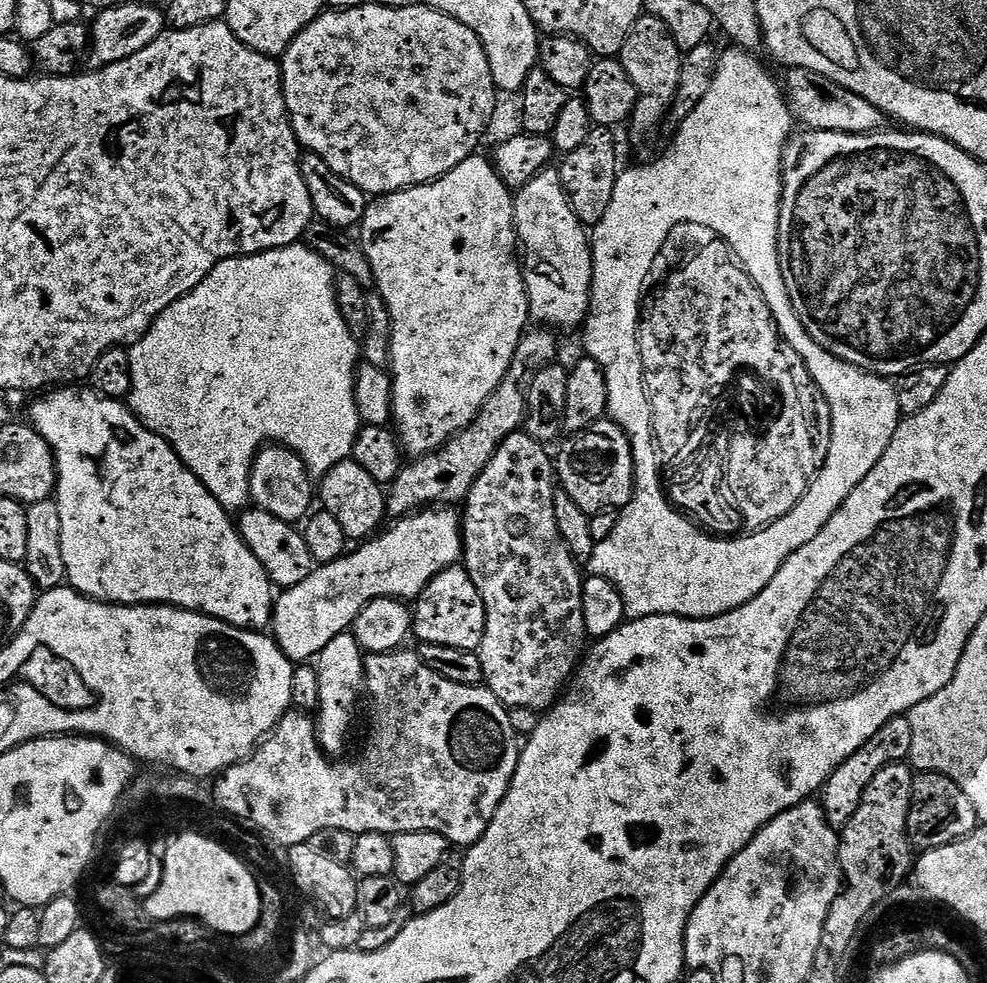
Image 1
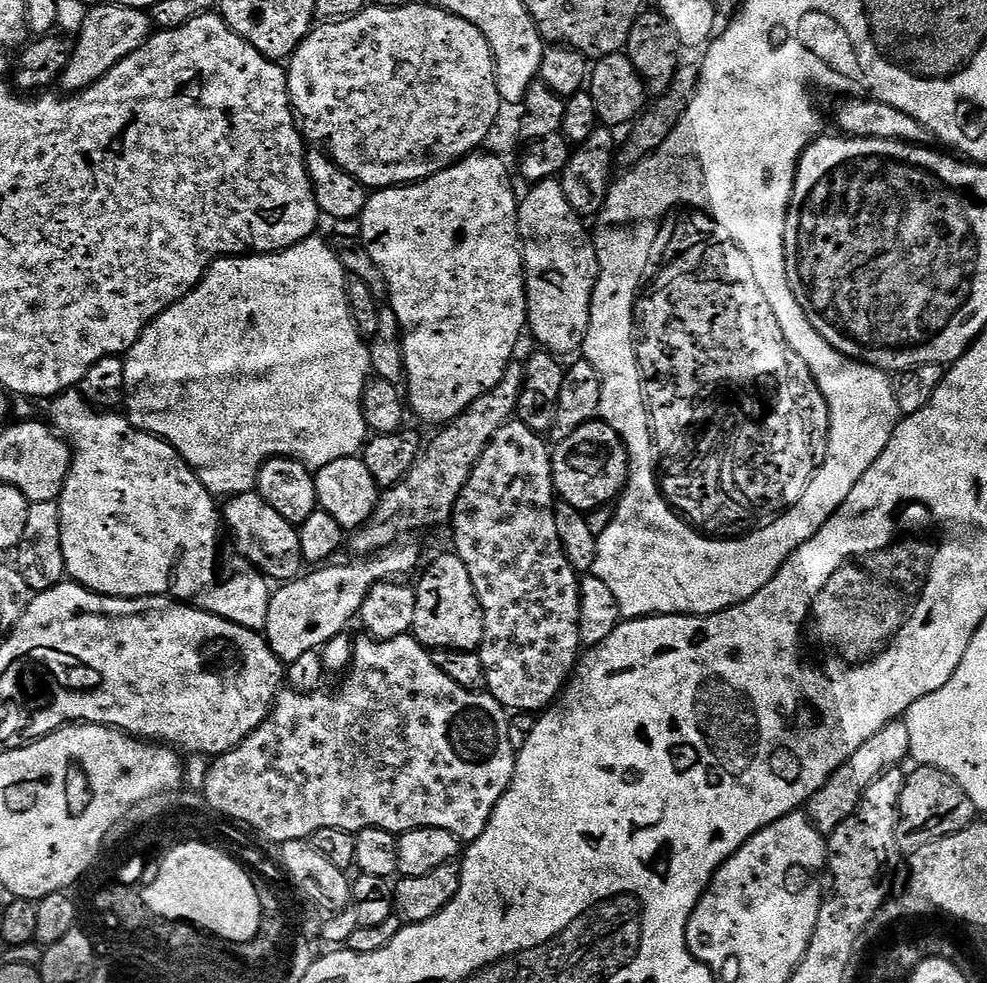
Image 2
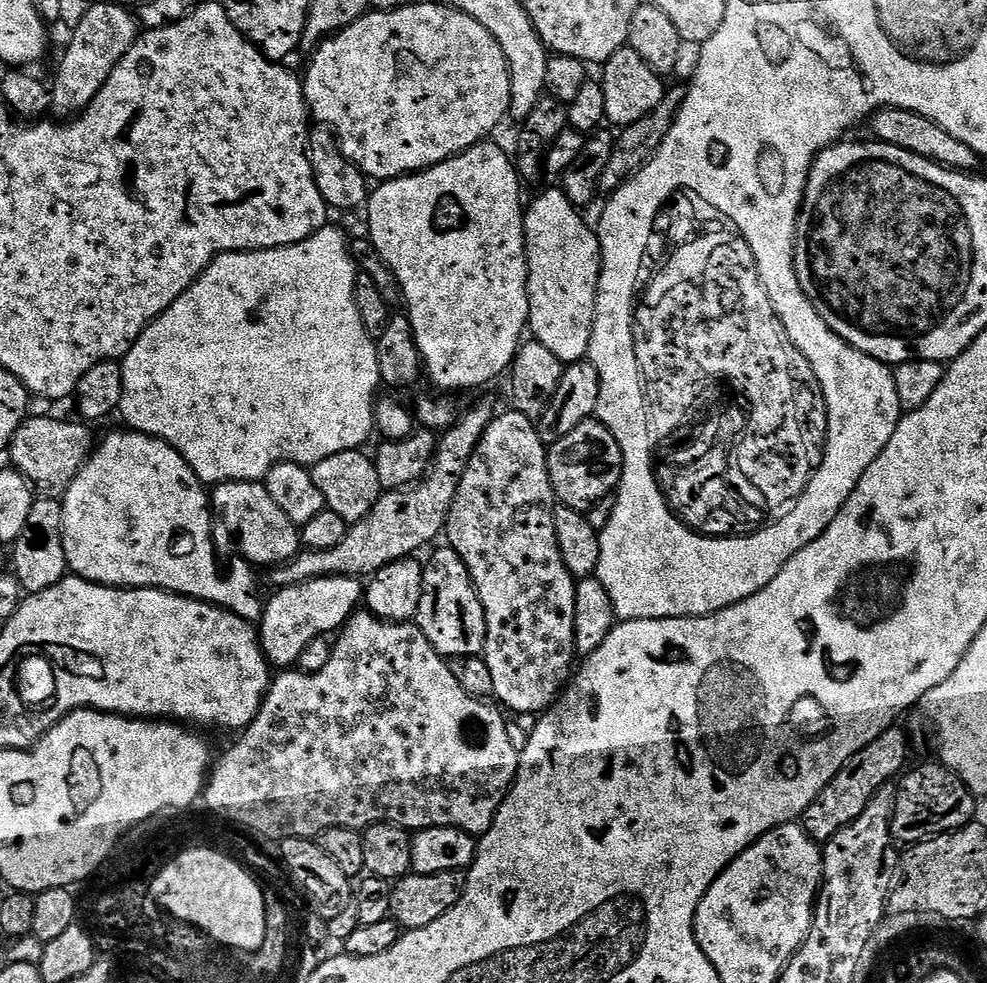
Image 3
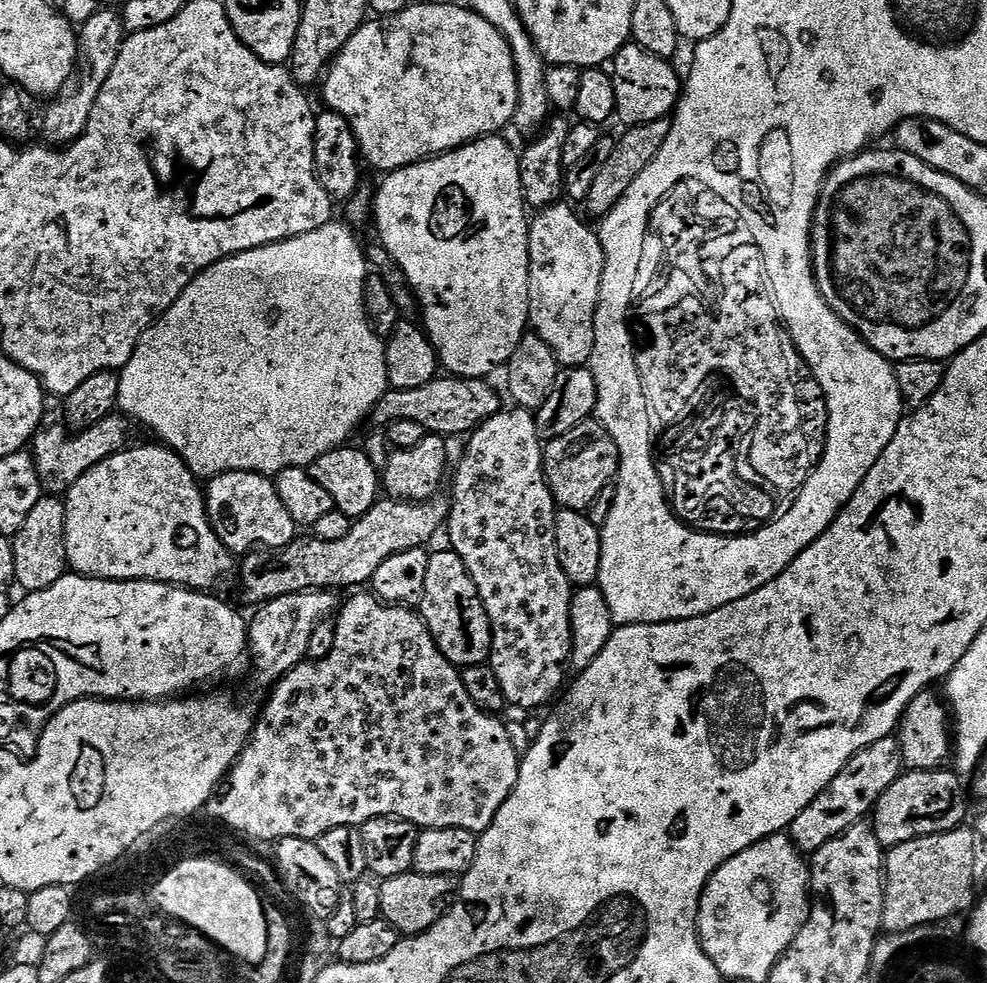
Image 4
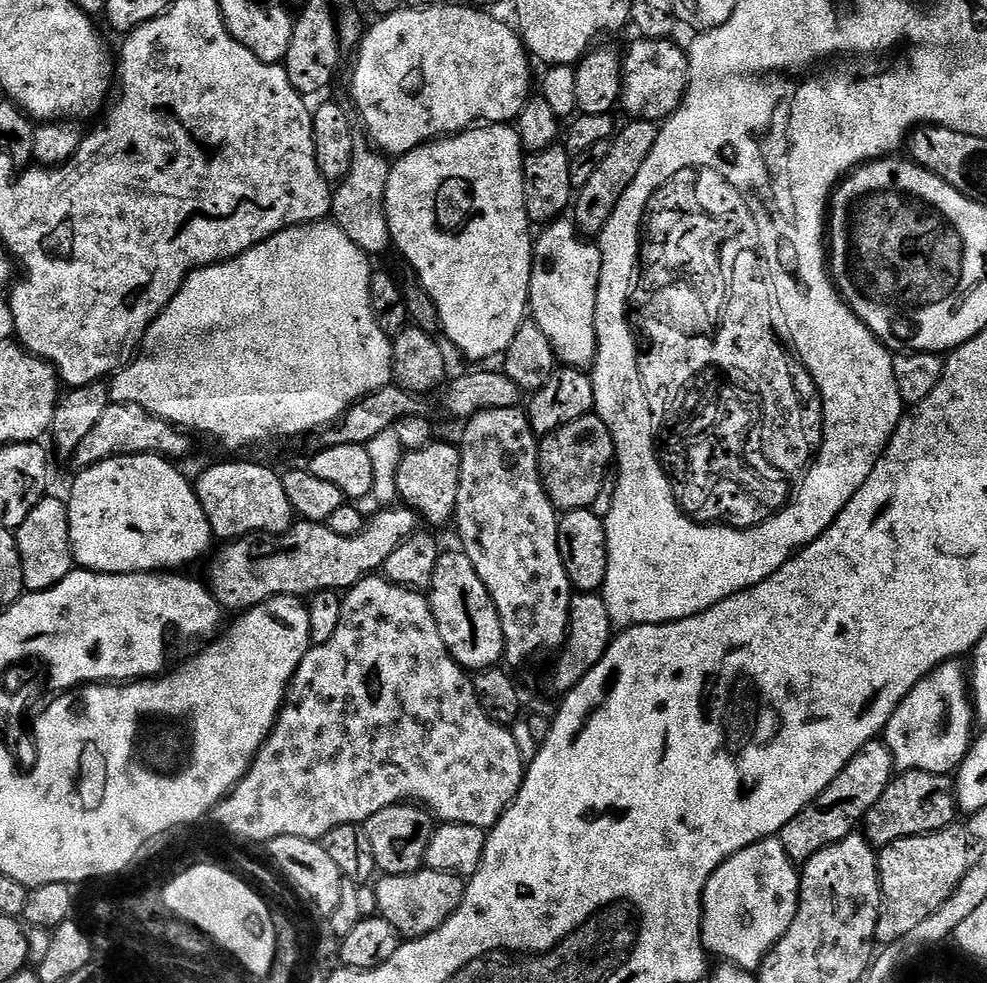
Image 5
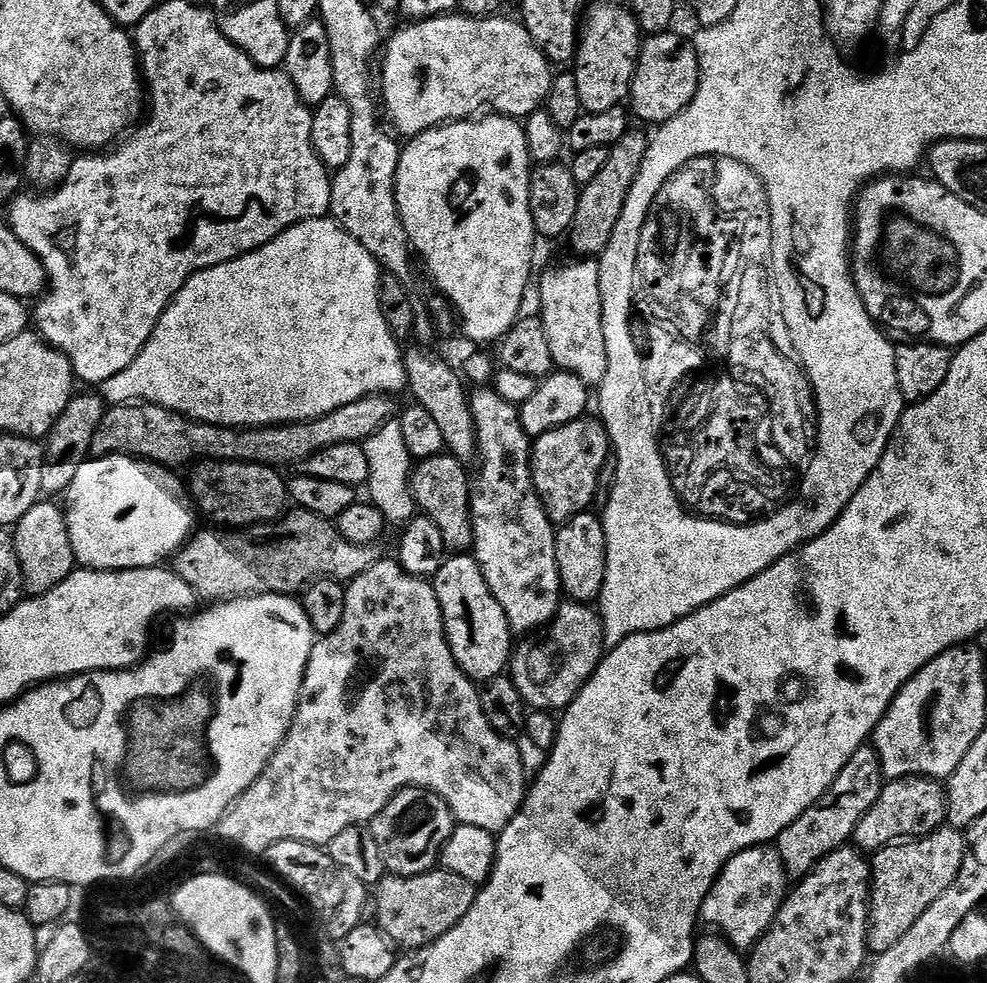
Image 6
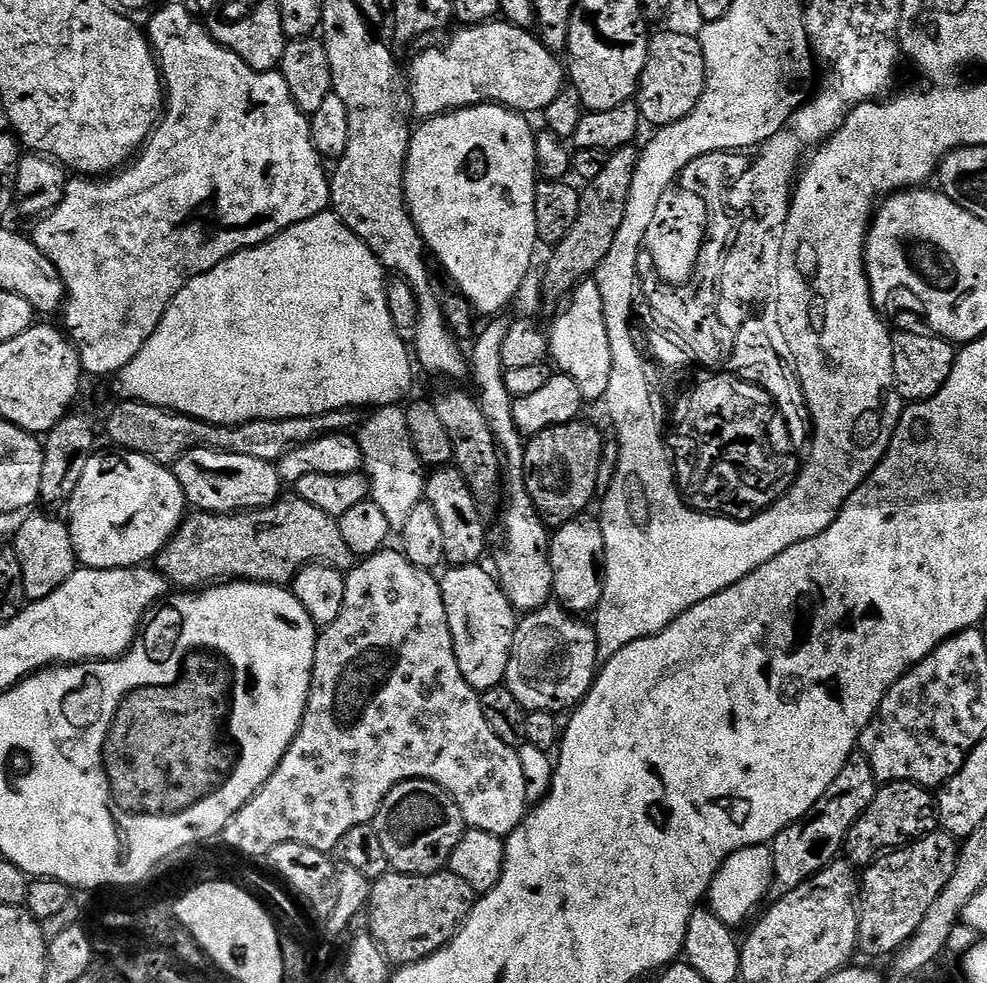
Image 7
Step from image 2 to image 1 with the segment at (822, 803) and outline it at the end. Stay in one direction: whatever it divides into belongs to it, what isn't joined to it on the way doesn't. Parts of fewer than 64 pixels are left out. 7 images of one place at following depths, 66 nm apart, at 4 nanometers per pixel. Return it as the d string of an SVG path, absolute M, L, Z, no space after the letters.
M907 715L894 716L890 722L886 722L886 726L882 726L882 730L878 730L878 734L874 734L874 738L854 750L854 754L850 754L846 762L842 762L829 774L818 796L818 803L824 809L824 817L829 826L840 830L846 822L850 822L850 818L854 818L854 810L858 810L863 802L866 786L874 782L874 774L878 774L878 770L888 764L907 761L910 742L914 742L914 730L910 730Z

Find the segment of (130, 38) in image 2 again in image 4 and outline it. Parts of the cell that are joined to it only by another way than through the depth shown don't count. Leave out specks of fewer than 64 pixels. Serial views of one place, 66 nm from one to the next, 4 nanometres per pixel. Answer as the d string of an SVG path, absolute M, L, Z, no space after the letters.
M101 7L92 18L78 28L78 67L72 77L62 86L59 94L47 101L48 109L43 109L38 120L39 135L44 135L43 143L48 146L67 146L72 144L86 130L90 122L90 114L94 110L94 102L98 102L98 94L102 86L106 86L106 78L110 78L110 70L114 70L114 62L118 62L118 54L124 45L124 23L120 20L119 11Z

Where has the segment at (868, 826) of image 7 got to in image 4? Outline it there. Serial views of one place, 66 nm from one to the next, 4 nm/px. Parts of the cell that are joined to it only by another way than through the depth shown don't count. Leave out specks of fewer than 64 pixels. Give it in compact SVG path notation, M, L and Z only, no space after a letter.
M947 767L908 770L884 791L882 798L878 798L876 807L870 813L870 823L878 842L887 850L902 842L910 842L914 838L926 838L930 834L942 834L961 827L968 816L967 795L969 796L969 793L966 791L965 781Z

